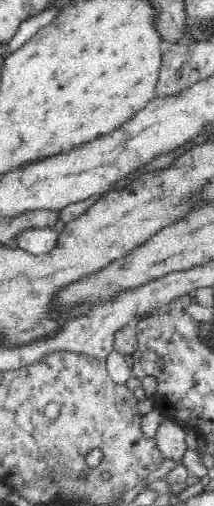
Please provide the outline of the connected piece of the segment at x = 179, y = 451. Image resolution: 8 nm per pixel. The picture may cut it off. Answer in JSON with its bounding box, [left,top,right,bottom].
[154,417,186,460]

